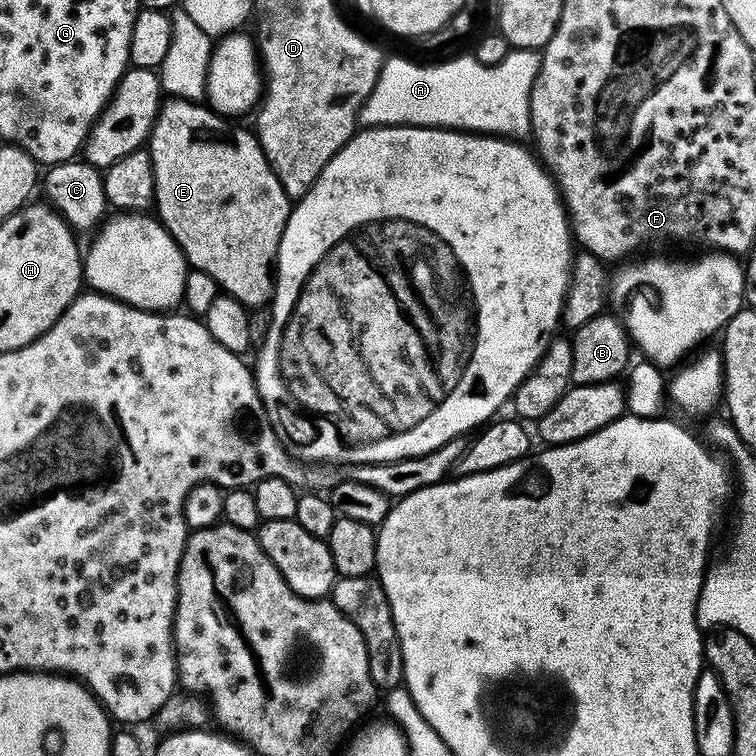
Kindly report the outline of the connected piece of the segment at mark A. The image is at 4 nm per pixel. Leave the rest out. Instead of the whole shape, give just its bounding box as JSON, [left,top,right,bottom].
[359,48,540,138]

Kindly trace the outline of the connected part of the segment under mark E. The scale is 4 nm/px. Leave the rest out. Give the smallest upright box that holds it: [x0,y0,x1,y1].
[146,98,293,310]

